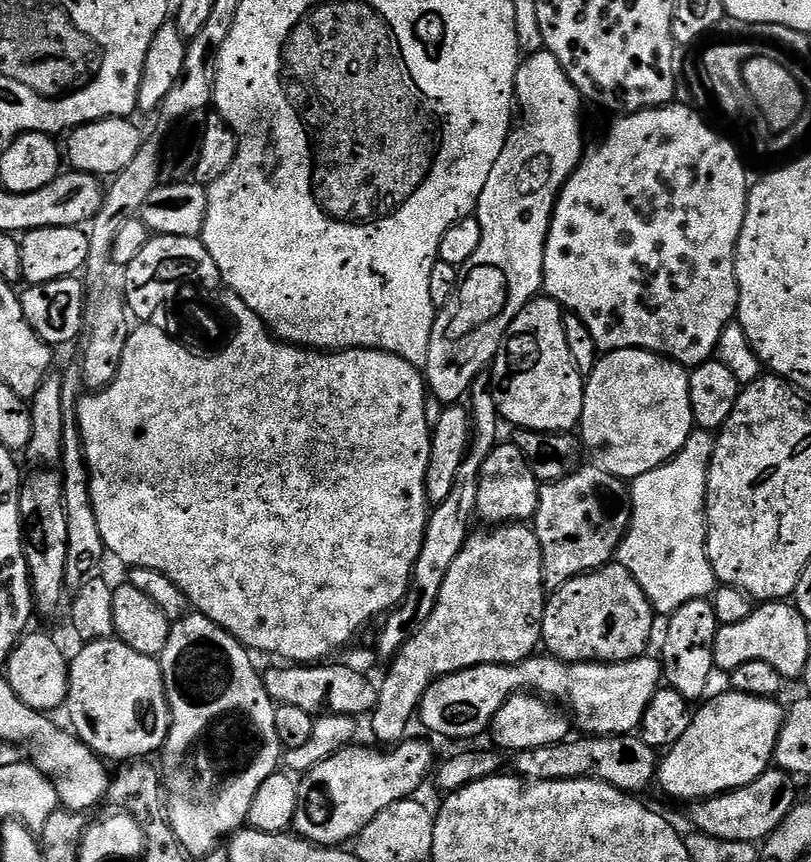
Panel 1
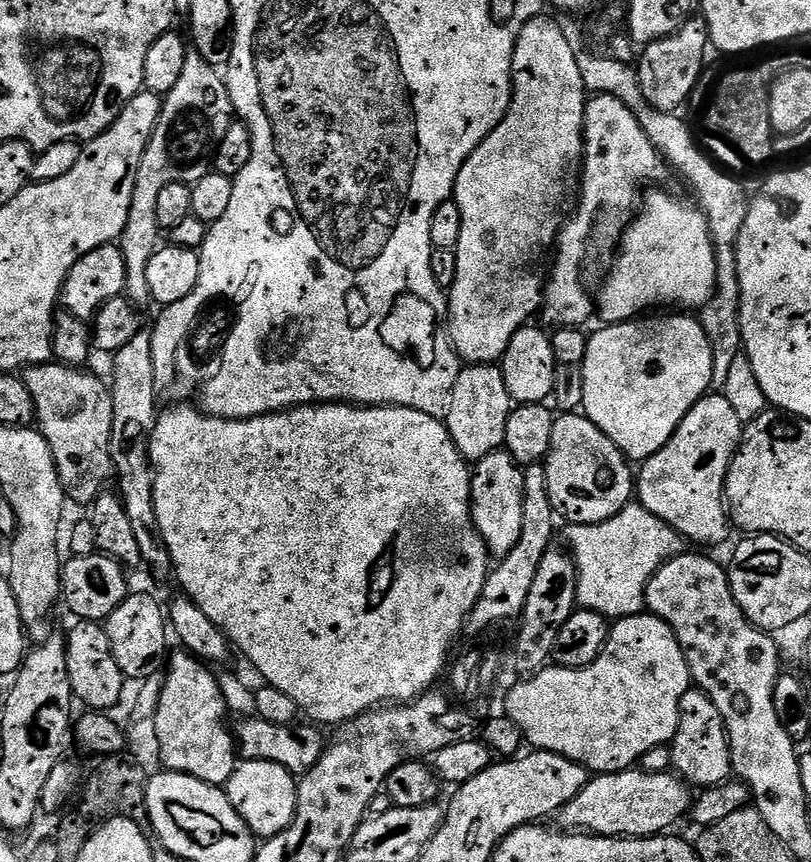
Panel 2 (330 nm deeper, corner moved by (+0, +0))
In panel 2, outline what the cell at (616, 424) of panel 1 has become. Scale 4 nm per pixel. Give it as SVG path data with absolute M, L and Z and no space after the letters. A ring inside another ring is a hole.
M660 314L657 316L660 316L657 320L637 318L627 320L625 324L609 324L601 327L601 332L591 333L588 336L588 345L586 346L586 358L582 370L583 415L587 416L590 422L594 422L594 426L598 426L598 430L602 430L602 434L606 434L606 438L610 438L610 442L614 442L614 446L618 446L620 453L632 462L643 462L649 460L654 454L658 454L658 450L662 450L662 446L666 446L666 442L670 442L670 438L678 430L682 418L686 418L689 410L711 389L714 358L712 357L710 340L707 338L706 331L699 319L692 314Z

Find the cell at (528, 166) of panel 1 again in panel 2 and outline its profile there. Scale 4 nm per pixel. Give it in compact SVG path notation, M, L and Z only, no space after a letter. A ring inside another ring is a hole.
M541 14L535 16L530 22L526 22L526 26L522 26L522 34L518 34L516 39L516 45L514 46L514 58L512 59L512 105L508 107L508 113L502 118L502 122L492 131L485 140L477 146L474 150L474 154L470 154L470 158L466 158L466 162L462 166L462 170L458 174L456 179L456 187L454 189L454 199L458 206L458 214L462 214L462 234L458 234L458 242L454 249L454 255L456 255L456 277L452 280L452 289L448 292L448 316L446 312L446 327L448 330L449 337L452 341L452 347L456 349L457 356L460 357L461 361L467 362L468 364L496 364L497 362L503 361L504 351L510 346L510 338L514 338L514 334L518 329L525 327L529 323L528 320L532 315L541 311L544 303L544 289L546 287L546 276L540 271L543 270L544 264L544 251L551 249L555 245L556 241L560 238L560 229L564 227L566 223L566 213L569 211L568 203L577 199L580 190L580 181L582 179L582 165L584 163L584 106L586 103L586 89L582 80L582 73L578 70L578 63L575 62L574 53L571 50L570 42L566 40L566 34L559 29L555 19L548 18L547 15Z

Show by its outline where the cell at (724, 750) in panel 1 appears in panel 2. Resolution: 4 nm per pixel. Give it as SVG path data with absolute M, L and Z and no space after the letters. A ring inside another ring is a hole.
M639 770L596 774L558 813L559 827L583 830L593 836L643 838L667 833L680 819L689 815L694 799L691 787L671 771L650 774Z

